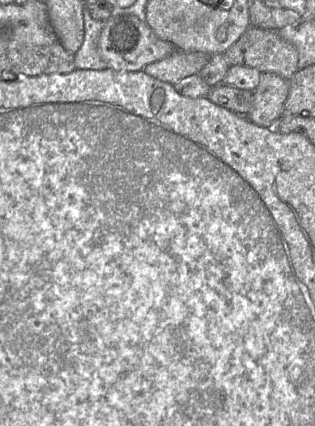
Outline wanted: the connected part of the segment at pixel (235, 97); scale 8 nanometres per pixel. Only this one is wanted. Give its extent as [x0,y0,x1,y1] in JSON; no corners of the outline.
[206,83,254,115]

